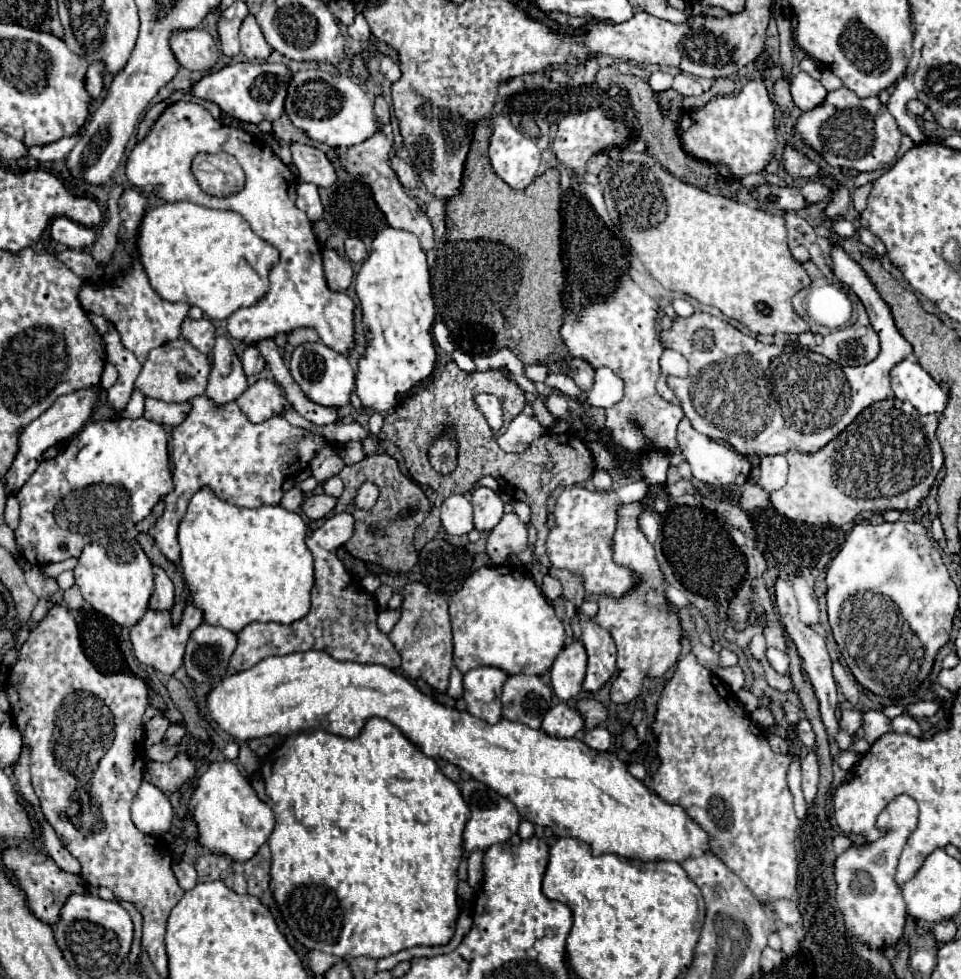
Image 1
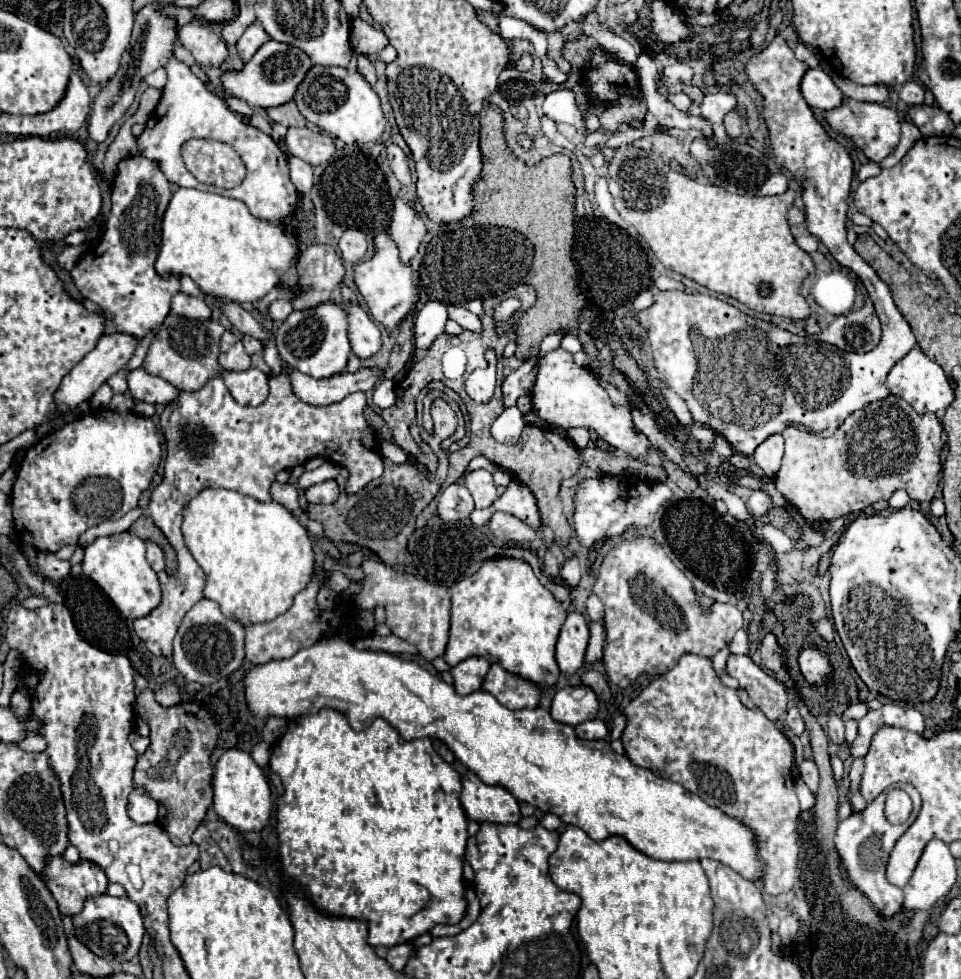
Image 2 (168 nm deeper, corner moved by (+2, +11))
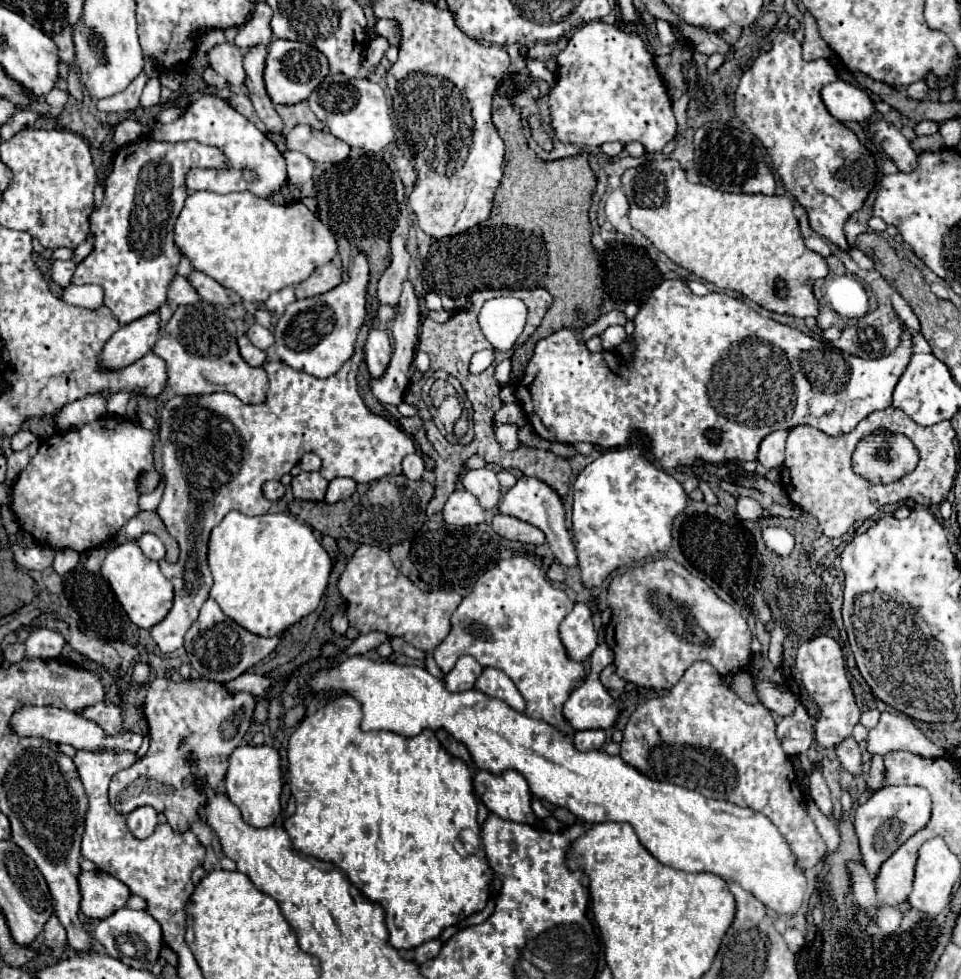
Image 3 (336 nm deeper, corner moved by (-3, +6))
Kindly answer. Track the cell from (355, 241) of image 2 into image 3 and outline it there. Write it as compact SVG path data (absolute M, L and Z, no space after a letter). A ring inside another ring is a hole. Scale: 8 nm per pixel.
M364 253L352 259L350 279L328 293L294 301L286 307L284 315L274 325L274 349L278 357L292 369L306 371L312 377L326 379L334 375L354 353L356 333L366 317L366 285L368 285L368 261Z

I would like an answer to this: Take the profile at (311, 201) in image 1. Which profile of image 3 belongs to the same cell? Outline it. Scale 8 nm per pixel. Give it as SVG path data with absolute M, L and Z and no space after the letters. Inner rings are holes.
M286 151L284 159L288 165L288 181L290 183L294 183L296 187L302 187L306 181L312 179L314 163L306 155L302 155L298 151Z

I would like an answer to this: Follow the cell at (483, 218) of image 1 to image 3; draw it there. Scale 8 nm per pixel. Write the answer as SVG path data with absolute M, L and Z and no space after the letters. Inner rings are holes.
M510 105L494 111L492 121L506 145L504 177L494 193L492 213L482 229L468 229L444 241L448 249L446 265L442 265L442 239L436 239L424 263L422 279L426 289L438 295L446 293L450 299L472 295L478 289L544 287L550 291L554 303L524 345L524 349L532 353L540 339L560 329L576 329L578 325L584 329L600 315L604 295L600 291L602 277L598 255L590 243L592 231L588 221L596 177L584 155L550 163L536 159L536 153L524 139L518 107ZM436 253L440 253L440 257L436 257Z

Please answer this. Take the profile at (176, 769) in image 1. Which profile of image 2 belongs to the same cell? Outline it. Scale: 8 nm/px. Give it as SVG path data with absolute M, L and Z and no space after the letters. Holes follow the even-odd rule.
M143 690L135 700L135 712L149 724L149 748L139 756L133 772L133 786L143 788L153 800L167 808L165 830L173 844L185 846L191 842L193 830L203 822L207 808L213 802L213 764L211 756L217 748L221 722L199 702L179 702L175 706L161 706L153 690Z

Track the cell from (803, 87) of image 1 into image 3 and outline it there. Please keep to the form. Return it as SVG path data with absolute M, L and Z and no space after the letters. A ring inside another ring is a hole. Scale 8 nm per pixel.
M834 81L822 87L822 101L828 113L838 121L864 121L874 113L874 103L866 91L844 83Z

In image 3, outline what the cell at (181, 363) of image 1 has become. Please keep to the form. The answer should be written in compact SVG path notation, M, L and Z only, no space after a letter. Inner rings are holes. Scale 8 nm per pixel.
M204 301L200 303L200 309L198 305L178 307L160 335L162 337L154 347L154 355L166 361L168 385L176 395L206 395L226 391L252 405L266 399L266 371L262 367L250 367L242 361L236 345L236 325L224 315L222 307Z

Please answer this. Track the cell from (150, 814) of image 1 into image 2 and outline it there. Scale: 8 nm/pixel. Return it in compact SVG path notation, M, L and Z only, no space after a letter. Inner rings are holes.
M135 788L129 794L127 812L129 812L129 818L135 824L149 824L149 822L155 822L157 820L159 804L151 796L147 796L143 788Z

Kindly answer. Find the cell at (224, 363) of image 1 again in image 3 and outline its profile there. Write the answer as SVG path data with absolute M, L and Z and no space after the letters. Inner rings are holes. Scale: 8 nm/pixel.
M240 335L240 337L238 337L238 347L240 347L242 359L244 359L248 365L252 365L252 367L262 367L262 365L264 365L266 353L260 351L260 349L256 349L256 347L248 341L246 335Z

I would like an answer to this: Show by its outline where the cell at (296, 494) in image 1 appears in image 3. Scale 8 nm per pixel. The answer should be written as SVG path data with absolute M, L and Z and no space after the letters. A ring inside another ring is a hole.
M268 481L268 483L262 487L262 491L264 491L264 495L266 495L270 501L278 501L278 499L282 499L284 493L286 493L286 489L284 489L284 485L282 485L280 481Z

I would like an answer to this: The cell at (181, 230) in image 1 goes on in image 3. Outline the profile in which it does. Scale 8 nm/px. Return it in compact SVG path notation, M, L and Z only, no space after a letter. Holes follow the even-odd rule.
M198 191L188 195L186 205L174 225L174 241L182 255L190 259L194 269L210 275L222 287L238 293L246 303L264 303L270 293L288 285L298 285L312 273L314 267L328 263L336 255L338 247L330 229L322 225L320 219L306 209L306 205L272 205L268 199L260 199L248 191L228 195Z

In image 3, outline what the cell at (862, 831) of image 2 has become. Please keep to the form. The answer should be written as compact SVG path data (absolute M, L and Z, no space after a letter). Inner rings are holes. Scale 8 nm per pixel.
M882 787L854 813L854 829L860 841L862 863L868 875L878 877L882 863L930 819L930 795L924 787Z

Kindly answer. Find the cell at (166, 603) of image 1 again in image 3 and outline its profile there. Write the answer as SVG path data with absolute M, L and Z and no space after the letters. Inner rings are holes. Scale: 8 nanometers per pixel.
M144 533L136 543L140 545L142 553L144 553L148 559L152 559L152 561L160 561L160 559L166 555L162 541L160 541L156 535L152 535L152 533Z

